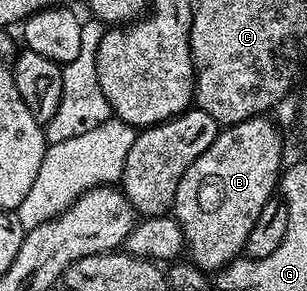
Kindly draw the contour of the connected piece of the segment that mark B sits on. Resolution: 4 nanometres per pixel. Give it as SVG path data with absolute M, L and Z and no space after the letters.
M257 116L221 129L214 144L186 168L178 184L174 217L184 234L192 265L205 272L217 272L241 257L262 204L277 193L283 158L284 142L275 124L268 116Z

